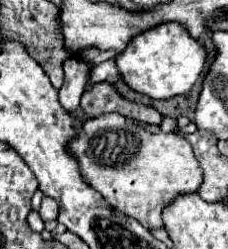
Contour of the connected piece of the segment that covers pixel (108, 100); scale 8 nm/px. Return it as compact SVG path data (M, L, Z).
M111 82L93 84L83 94L81 110L89 118L101 116L105 112L117 112L117 114L123 114L127 118L133 118L133 120L139 120L139 122L147 122L147 124L159 124L161 122L161 114L153 106L137 104L137 102L131 102L131 100L123 98L117 92L115 84L111 84Z

